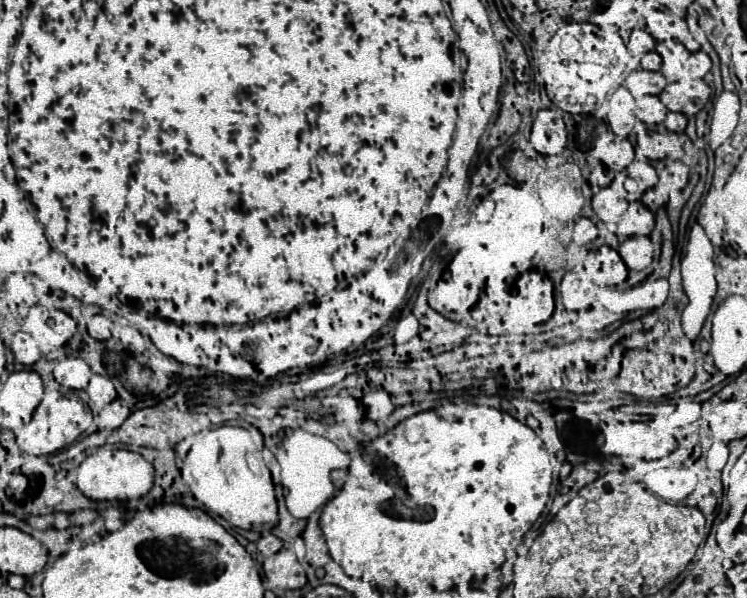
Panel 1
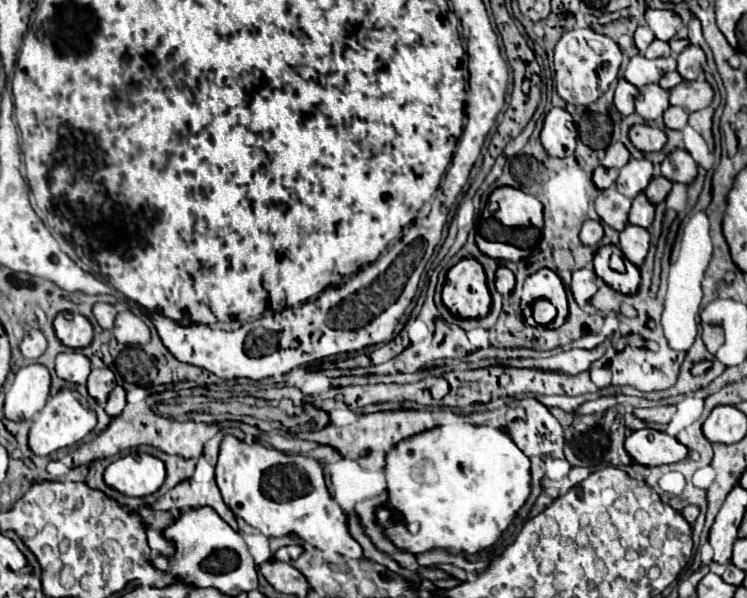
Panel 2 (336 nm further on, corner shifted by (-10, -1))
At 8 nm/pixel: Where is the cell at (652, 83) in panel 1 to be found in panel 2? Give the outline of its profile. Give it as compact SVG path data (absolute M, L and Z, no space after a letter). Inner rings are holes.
M637 55L629 61L627 71L625 71L625 79L635 87L643 87L649 83L657 83L659 77L663 77L663 73L675 71L675 69L677 69L677 61L673 57L645 59L643 55Z

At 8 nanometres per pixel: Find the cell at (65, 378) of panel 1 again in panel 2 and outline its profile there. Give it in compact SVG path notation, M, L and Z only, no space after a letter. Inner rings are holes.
M59 353L55 359L55 371L61 379L83 385L91 373L91 361L83 353Z

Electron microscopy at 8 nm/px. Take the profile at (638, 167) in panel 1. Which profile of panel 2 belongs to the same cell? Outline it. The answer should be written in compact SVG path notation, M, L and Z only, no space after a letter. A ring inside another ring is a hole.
M631 159L617 175L617 189L629 199L635 199L641 191L645 191L651 179L653 179L653 163L647 159Z

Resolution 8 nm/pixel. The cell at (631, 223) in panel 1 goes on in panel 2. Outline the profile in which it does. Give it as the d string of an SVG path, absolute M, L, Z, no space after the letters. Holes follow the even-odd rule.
M639 193L633 199L633 207L631 207L631 213L629 213L629 223L647 229L653 223L653 215L655 215L655 207L647 201L647 197L643 193Z

